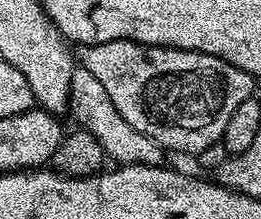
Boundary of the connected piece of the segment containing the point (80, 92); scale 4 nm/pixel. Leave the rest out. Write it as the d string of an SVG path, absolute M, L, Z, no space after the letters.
M79 66L76 67L72 75L70 114L80 123L77 125L83 131L93 132L98 138L104 155L109 161L116 160L112 162L117 165L163 165L165 163L165 148L158 142L154 142L154 138L146 138L146 134L134 130L134 126L130 126L130 122L126 122L126 118L122 118L122 114L118 114L118 110L114 107L114 102L110 102L110 94L106 94L106 89L102 86L102 82L98 82L98 78L94 78L94 74L90 74L90 70Z

